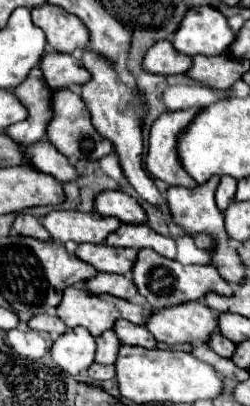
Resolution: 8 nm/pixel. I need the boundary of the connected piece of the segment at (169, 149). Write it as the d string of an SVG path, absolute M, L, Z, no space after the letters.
M200 107L168 111L154 121L154 125L150 127L148 157L146 157L146 169L150 171L152 177L168 185L180 185L188 189L198 185L184 171L178 157L178 137L182 135L182 131L188 129L188 125L196 119L198 113Z

